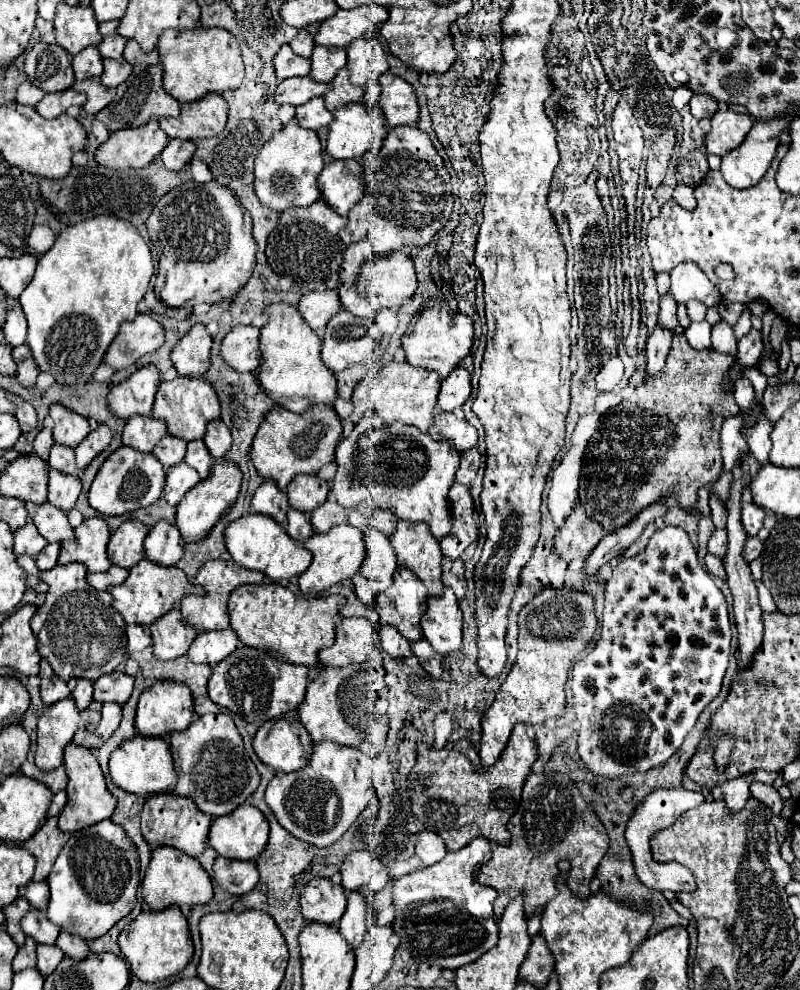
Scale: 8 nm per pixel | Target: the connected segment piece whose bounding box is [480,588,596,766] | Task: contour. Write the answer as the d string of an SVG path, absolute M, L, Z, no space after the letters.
M546 588L520 610L518 626L518 660L508 672L506 682L500 686L494 704L482 718L482 766L492 766L500 758L516 722L536 726L544 724L548 718L560 718L564 714L564 684L568 670L586 650L596 632L594 598L586 592L554 592Z

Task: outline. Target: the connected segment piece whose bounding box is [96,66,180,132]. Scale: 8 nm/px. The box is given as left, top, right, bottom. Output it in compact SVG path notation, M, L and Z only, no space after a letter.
M134 66L130 78L118 86L112 104L108 104L102 112L98 112L96 120L100 120L108 128L108 132L116 132L124 128L138 128L146 124L152 116L170 118L178 116L178 112L180 112L180 102L170 100L170 96L162 88L162 66Z

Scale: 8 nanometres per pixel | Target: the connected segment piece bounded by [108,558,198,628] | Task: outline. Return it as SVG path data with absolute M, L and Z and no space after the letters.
M140 560L134 568L130 568L130 576L124 584L120 586L110 586L108 592L112 594L112 606L122 614L126 624L138 624L138 626L150 626L156 622L160 616L176 608L176 604L182 600L186 594L196 594L198 588L188 580L188 576L176 568L176 566L158 566L150 560Z

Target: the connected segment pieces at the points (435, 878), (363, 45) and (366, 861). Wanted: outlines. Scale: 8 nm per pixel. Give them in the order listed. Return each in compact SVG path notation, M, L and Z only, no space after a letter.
M476 838L458 852L448 852L434 866L406 874L394 882L392 928L400 938L400 946L418 962L438 964L440 968L458 970L478 960L498 942L498 924L492 904L498 892L476 880L480 864L490 858L486 838Z
M358 38L350 42L346 52L348 52L346 70L350 72L350 82L354 86L378 82L380 74L388 70L386 52L378 38Z
M356 850L346 856L340 868L342 874L342 888L344 892L356 892L366 888L372 882L372 890L378 892L388 882L388 870L382 866L370 852Z

